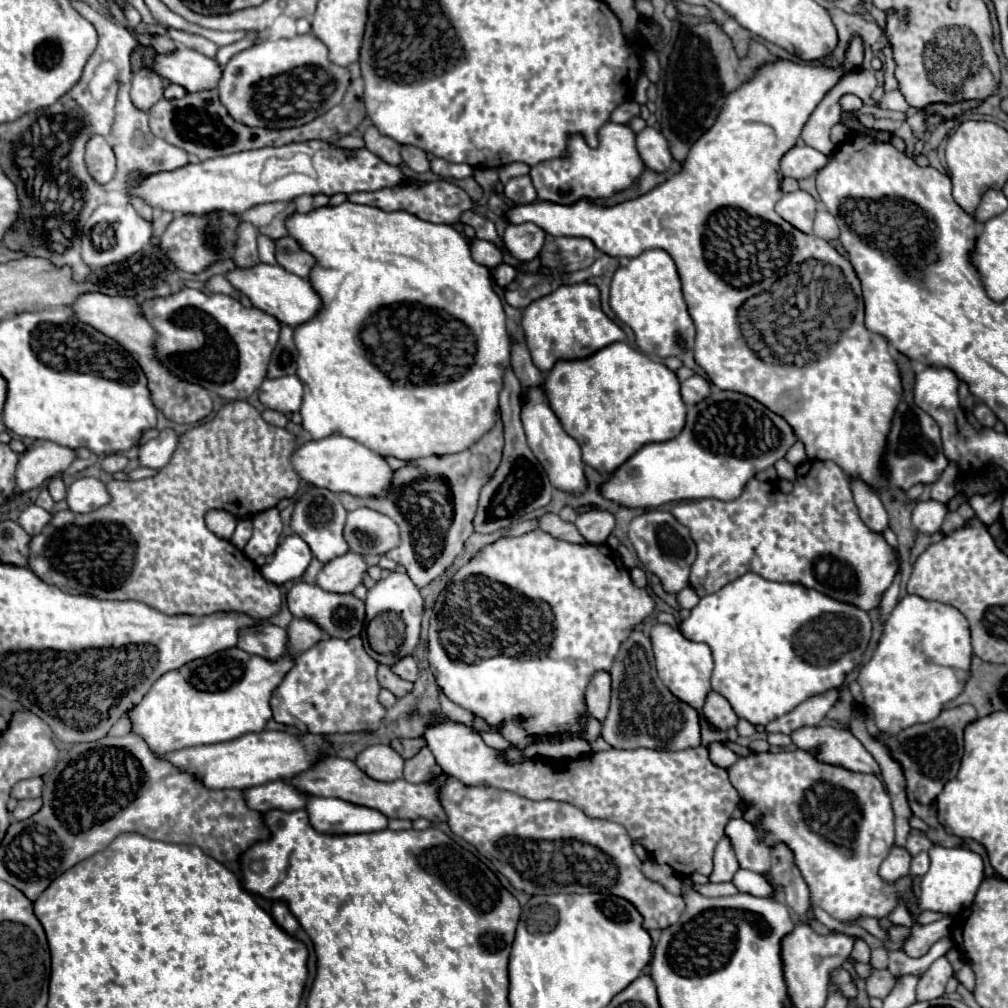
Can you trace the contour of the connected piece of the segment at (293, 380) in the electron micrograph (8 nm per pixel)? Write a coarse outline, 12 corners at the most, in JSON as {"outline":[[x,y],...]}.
{"outline":[[297,375],[265,379],[259,401],[281,413],[301,409]]}

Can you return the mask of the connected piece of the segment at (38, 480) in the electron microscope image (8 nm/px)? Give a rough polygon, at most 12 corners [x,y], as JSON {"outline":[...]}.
{"outline":[[33,441],[17,465],[17,493],[57,477],[75,449]]}

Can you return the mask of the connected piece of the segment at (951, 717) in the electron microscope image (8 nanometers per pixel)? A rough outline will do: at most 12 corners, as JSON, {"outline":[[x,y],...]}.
{"outline":[[971,705],[879,735],[907,797],[931,805],[963,755]]}

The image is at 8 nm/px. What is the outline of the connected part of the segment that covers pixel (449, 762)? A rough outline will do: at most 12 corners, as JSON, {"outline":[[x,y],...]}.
{"outline":[[455,721],[443,773],[625,825],[681,877],[713,871],[741,803],[707,747],[507,765]]}

